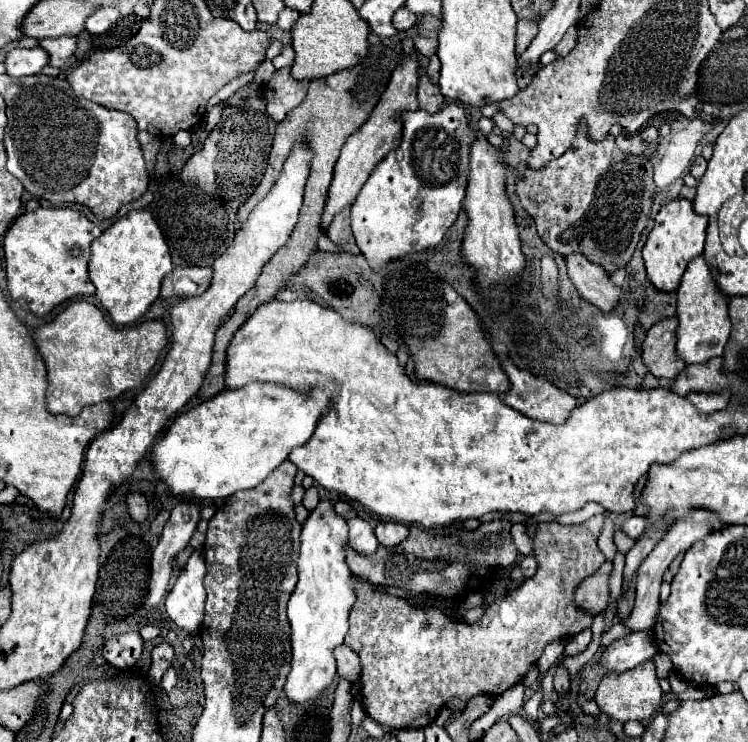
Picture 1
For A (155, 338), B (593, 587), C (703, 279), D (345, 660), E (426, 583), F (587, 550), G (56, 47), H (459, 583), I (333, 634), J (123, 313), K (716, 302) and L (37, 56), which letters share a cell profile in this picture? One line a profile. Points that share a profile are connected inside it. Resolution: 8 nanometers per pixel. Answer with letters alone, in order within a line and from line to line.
A
B
C K
D
E H
F
G
I
J
L

